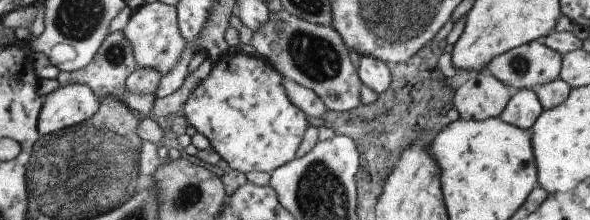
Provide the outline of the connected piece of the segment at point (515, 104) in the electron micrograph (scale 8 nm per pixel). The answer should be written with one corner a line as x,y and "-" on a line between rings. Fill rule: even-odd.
518,89
514,90
498,118
504,123
526,130
533,126
540,112
542,108
534,92
530,89

